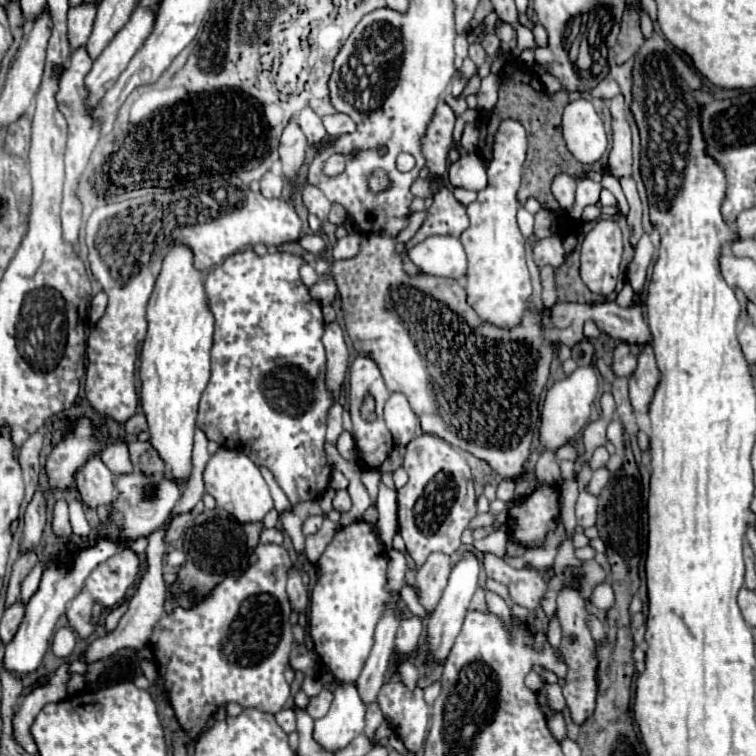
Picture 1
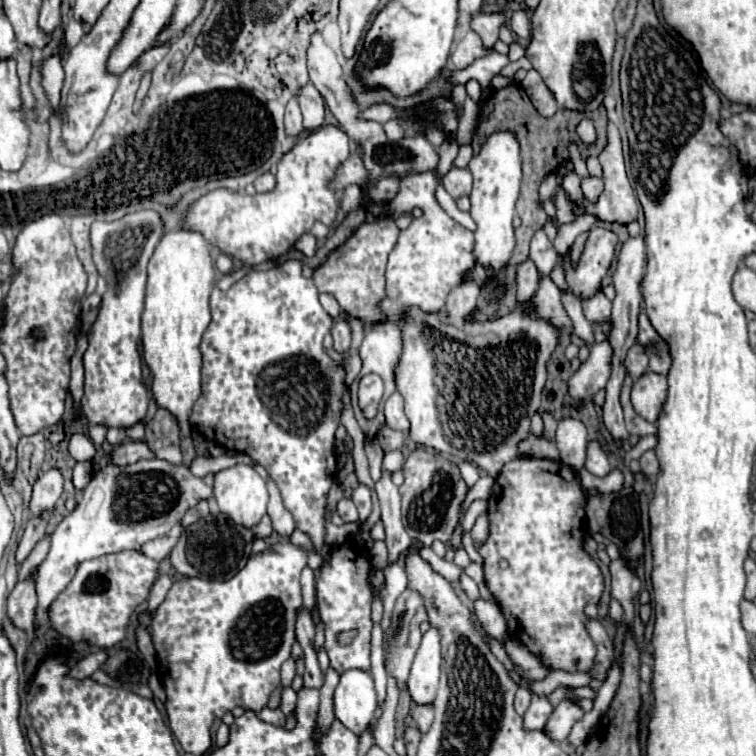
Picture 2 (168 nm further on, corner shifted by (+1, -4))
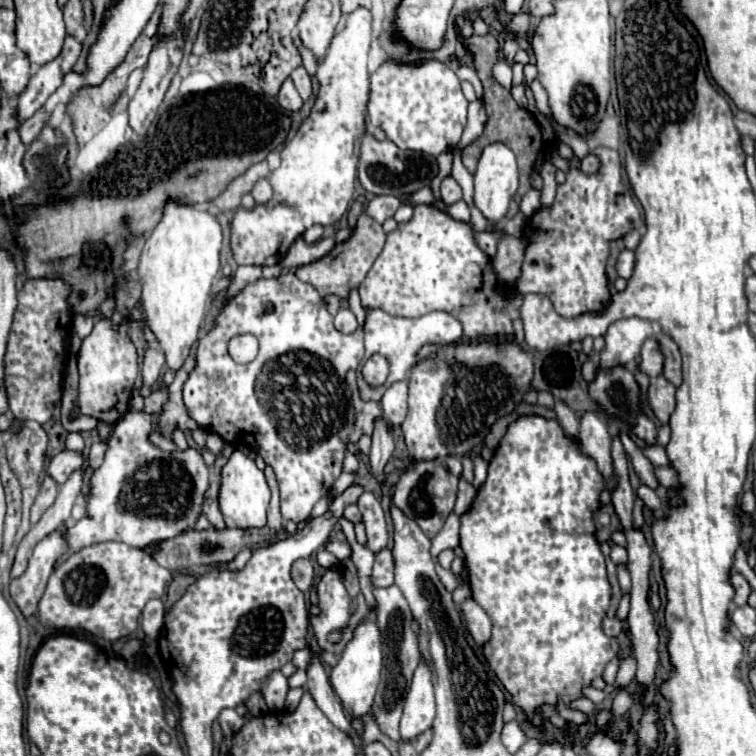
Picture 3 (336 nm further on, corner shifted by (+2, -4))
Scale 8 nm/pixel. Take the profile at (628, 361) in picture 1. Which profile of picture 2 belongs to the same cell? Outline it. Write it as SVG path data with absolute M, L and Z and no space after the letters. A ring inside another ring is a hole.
M635 344L629 354L627 354L627 360L625 360L625 366L627 366L627 372L633 376L633 380L637 380L639 376L643 376L647 372L647 366L649 366L649 358L645 354L645 348L643 344Z

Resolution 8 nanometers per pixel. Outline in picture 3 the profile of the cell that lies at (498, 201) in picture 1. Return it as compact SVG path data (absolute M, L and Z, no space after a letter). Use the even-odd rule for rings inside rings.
M492 142L484 148L480 160L478 160L478 170L474 174L474 206L484 214L490 226L496 226L506 218L508 206L518 190L518 166L516 166L516 156L514 152L502 144L502 142Z

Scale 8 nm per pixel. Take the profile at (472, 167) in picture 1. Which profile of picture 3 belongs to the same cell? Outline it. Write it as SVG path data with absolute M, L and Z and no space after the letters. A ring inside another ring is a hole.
M446 176L442 180L442 186L440 186L440 194L442 194L442 202L446 206L458 202L462 198L462 188L458 186L458 182L452 178L452 176Z

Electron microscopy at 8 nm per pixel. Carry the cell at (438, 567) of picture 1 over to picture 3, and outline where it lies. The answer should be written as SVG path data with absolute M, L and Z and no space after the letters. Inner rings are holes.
M396 586L388 588L374 588L374 598L378 602L378 620L376 624L380 626L380 638L384 646L384 666L382 666L382 684L378 686L378 694L374 698L372 714L378 724L378 728L390 736L392 740L400 740L398 726L400 726L400 716L402 716L402 704L404 704L404 694L410 688L412 674L418 666L420 660L420 646L418 646L418 636L412 632L412 612L408 604L404 604L404 596Z

